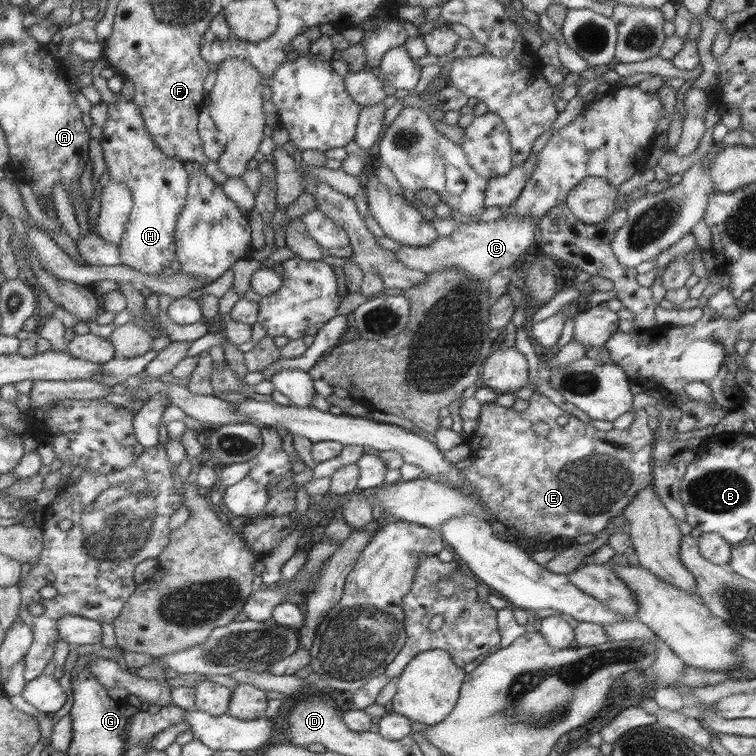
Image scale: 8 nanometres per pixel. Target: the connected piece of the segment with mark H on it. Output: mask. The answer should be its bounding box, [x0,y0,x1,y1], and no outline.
[99,92,188,276]

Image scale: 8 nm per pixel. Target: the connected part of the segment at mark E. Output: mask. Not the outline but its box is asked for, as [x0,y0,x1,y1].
[459,390,656,544]

